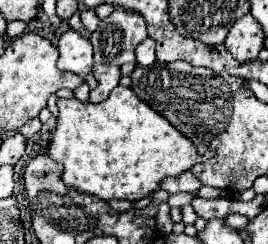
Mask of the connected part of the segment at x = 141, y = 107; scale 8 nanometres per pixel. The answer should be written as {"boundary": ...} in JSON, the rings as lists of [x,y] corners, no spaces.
{"boundary":[[[116,86],[110,96],[100,102],[80,102],[80,100],[58,100],[58,120],[56,130],[50,134],[50,146],[48,156],[64,166],[62,182],[70,188],[76,188],[80,192],[98,196],[102,200],[136,200],[144,198],[150,192],[156,192],[160,188],[160,182],[164,176],[178,176],[186,170],[190,170],[194,164],[206,160],[200,156],[192,142],[186,140],[168,120],[164,120],[158,112],[154,112],[146,102],[142,102],[130,88]]]}

